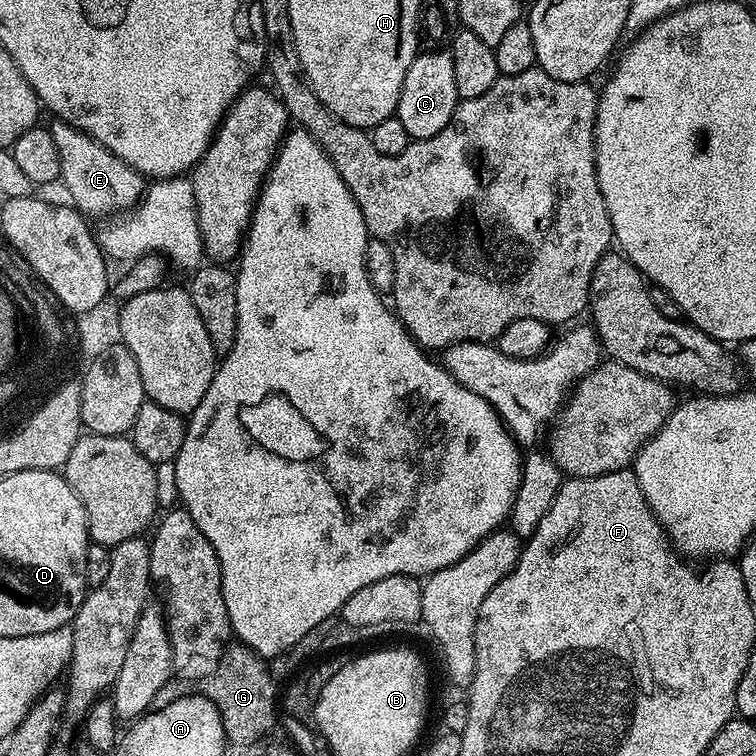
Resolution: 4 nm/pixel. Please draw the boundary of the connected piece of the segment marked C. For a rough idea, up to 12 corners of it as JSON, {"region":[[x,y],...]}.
{"region":[[448,50],[410,62],[396,116],[412,140],[438,134],[461,98]]}

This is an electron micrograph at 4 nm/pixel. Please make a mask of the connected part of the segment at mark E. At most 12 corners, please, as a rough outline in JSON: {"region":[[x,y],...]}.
{"region":[[53,119],[60,180],[93,218],[140,203],[146,180]]}

